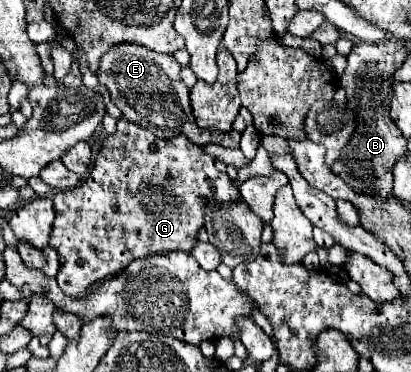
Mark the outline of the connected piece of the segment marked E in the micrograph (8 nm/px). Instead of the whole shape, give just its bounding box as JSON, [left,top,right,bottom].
[98,43,242,147]

